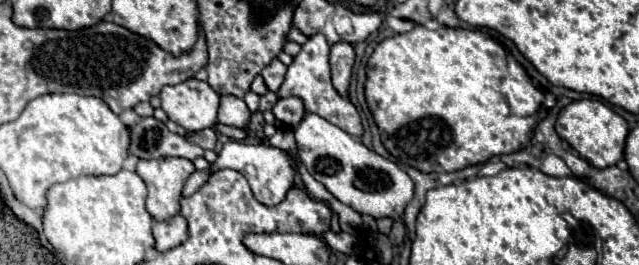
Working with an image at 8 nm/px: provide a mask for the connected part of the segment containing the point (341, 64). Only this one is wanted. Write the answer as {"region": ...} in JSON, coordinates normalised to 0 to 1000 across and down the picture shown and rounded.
{"region":[[[527,158],[527,166],[518,174],[518,211],[515,211],[518,309],[521,309],[521,332],[524,332],[534,362],[543,362],[552,234],[556,234],[556,196],[552,196],[552,174],[549,174],[549,166],[543,166],[543,158]]]}

